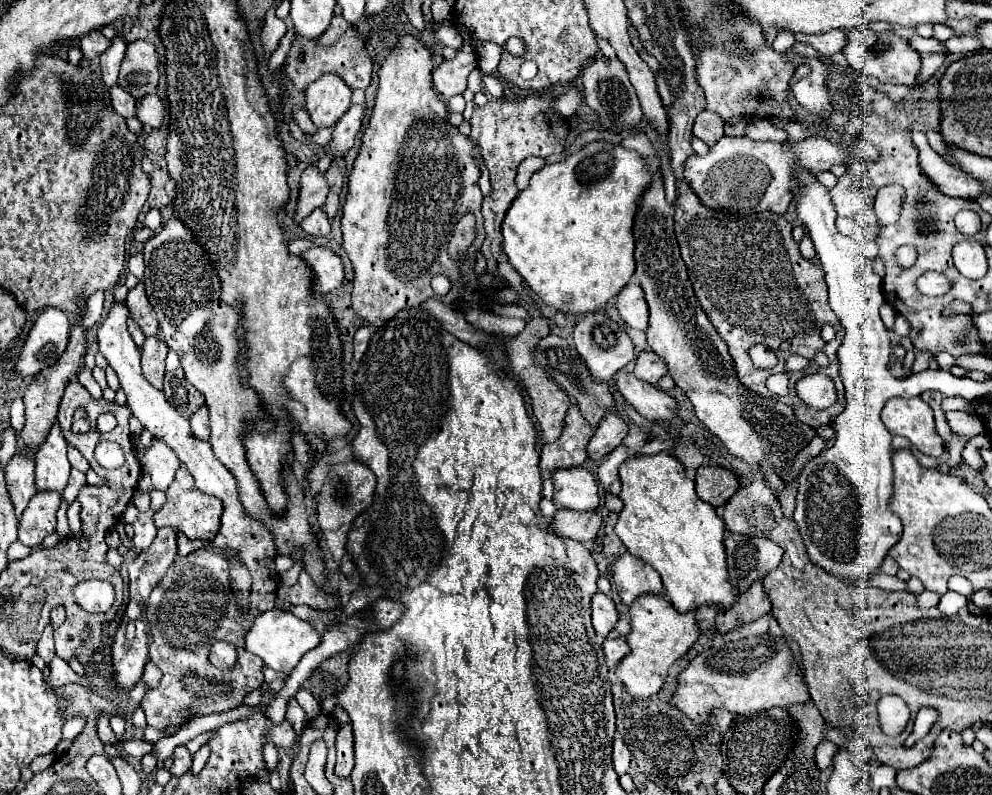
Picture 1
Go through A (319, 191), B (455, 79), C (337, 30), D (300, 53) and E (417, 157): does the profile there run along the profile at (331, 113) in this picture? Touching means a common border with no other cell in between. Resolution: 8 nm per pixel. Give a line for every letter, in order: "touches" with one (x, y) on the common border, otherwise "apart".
A: apart
B: apart
C: apart
D: touches (331, 72)
E: apart

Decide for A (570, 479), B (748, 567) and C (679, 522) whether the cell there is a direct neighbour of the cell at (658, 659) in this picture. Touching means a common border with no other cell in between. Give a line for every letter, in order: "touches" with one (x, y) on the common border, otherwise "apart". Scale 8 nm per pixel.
A: apart
B: apart
C: touches (676, 608)

